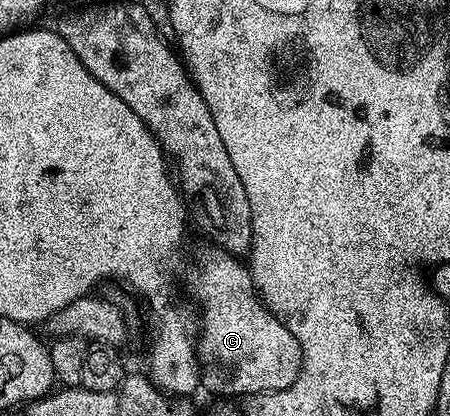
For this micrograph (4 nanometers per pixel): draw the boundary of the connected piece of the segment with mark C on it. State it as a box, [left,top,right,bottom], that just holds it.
[197,249,301,397]

